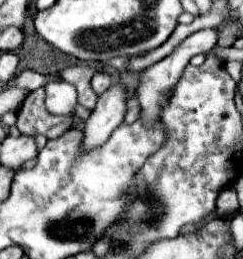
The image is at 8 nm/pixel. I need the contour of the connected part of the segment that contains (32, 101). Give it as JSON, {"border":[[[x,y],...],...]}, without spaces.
{"border":[[[45,87],[31,91],[17,111],[17,129],[23,135],[45,135],[47,139],[57,139],[71,129],[71,121],[71,117],[53,115],[47,111]]]}

